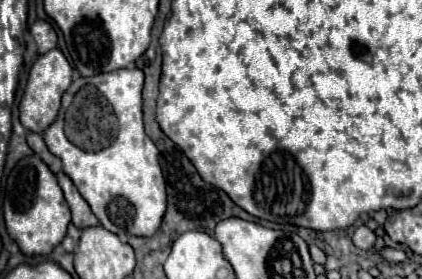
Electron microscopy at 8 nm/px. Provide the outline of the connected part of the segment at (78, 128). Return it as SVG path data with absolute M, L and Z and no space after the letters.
M118 69L114 73L80 77L64 93L56 121L44 131L44 141L50 153L62 161L64 173L90 205L100 225L116 235L118 231L124 231L126 235L150 237L158 231L166 213L166 183L158 163L158 149L144 133L142 83L144 73L140 69Z

